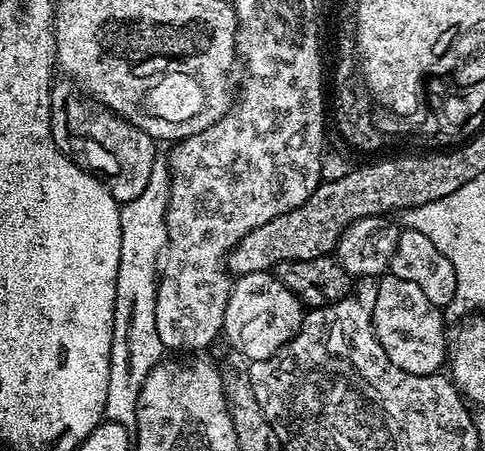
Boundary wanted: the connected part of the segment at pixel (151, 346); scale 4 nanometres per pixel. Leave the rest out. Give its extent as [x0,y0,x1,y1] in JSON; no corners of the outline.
[105,160,168,427]

